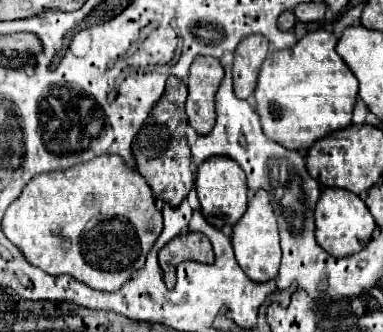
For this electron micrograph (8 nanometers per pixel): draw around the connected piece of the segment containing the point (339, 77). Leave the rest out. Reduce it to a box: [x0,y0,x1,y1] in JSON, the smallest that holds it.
[254,29,358,151]

